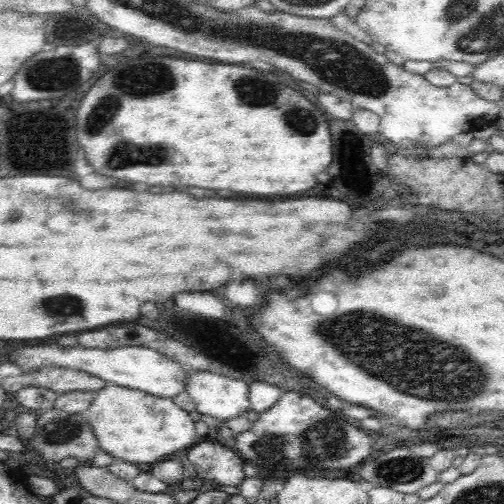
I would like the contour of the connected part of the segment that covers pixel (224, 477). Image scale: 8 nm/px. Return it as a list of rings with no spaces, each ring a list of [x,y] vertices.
[[[199,440],[187,455],[198,478],[235,487],[245,480],[244,461],[227,442],[216,444],[212,440]]]

